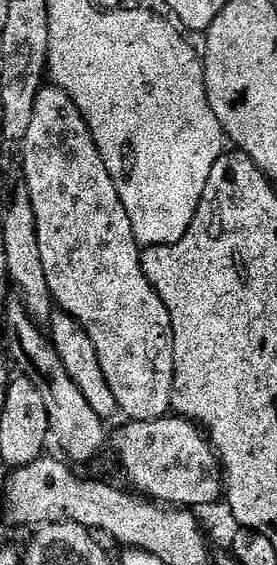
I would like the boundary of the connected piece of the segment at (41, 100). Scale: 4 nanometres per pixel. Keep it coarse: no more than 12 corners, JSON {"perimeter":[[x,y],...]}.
{"perimeter":[[74,101],[22,144],[53,304],[121,412],[172,411],[174,341]]}

